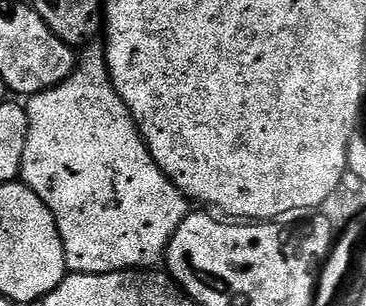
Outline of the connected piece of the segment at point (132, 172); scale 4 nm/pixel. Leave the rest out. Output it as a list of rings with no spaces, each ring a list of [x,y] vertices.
[[[100,41],[87,44],[79,52],[76,72],[69,79],[31,96],[27,103],[28,136],[19,178],[50,209],[62,237],[69,272],[101,275],[155,268],[156,262],[165,258],[168,242],[188,216],[190,203],[156,164],[140,135],[140,126],[117,93],[108,71],[105,44]]]

